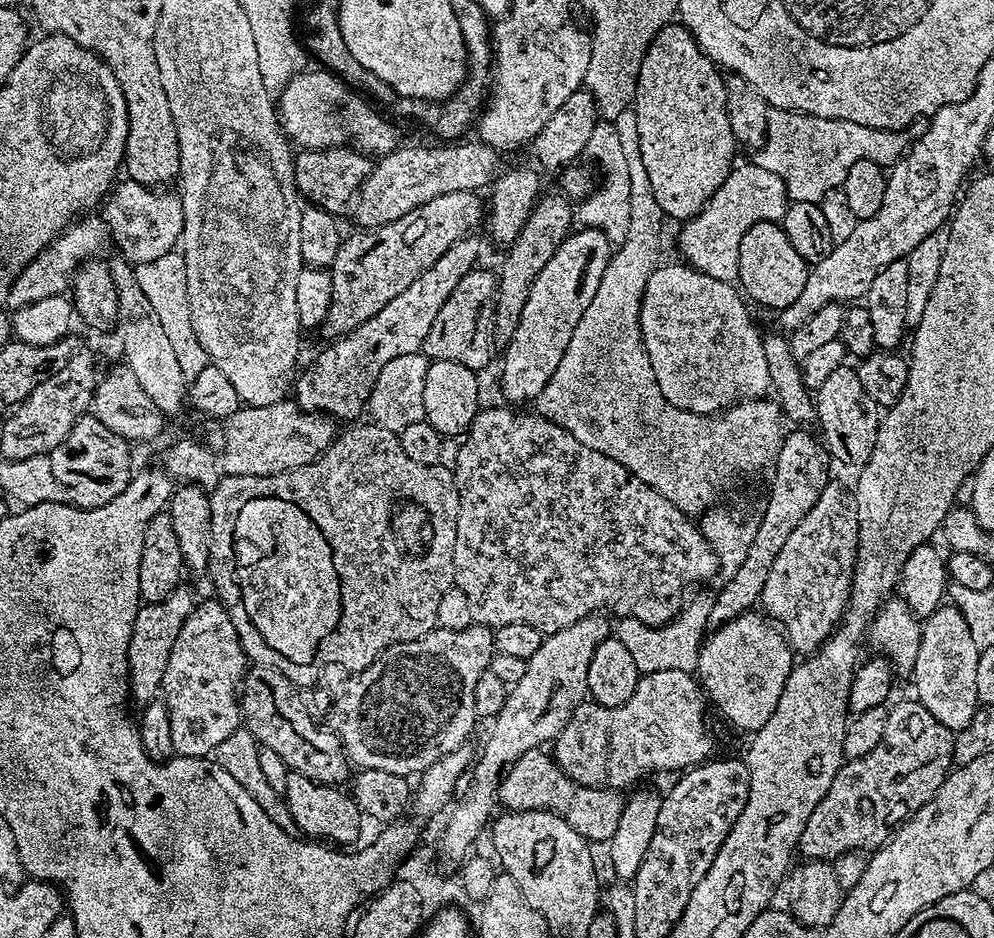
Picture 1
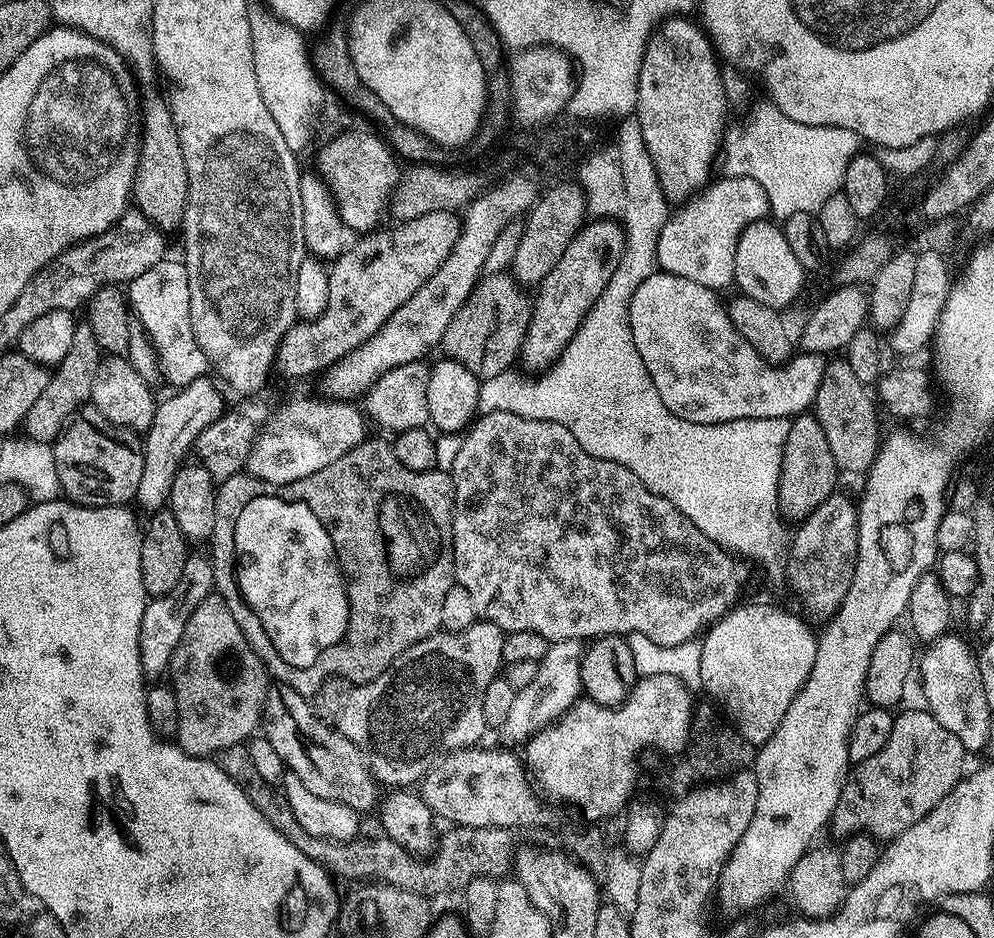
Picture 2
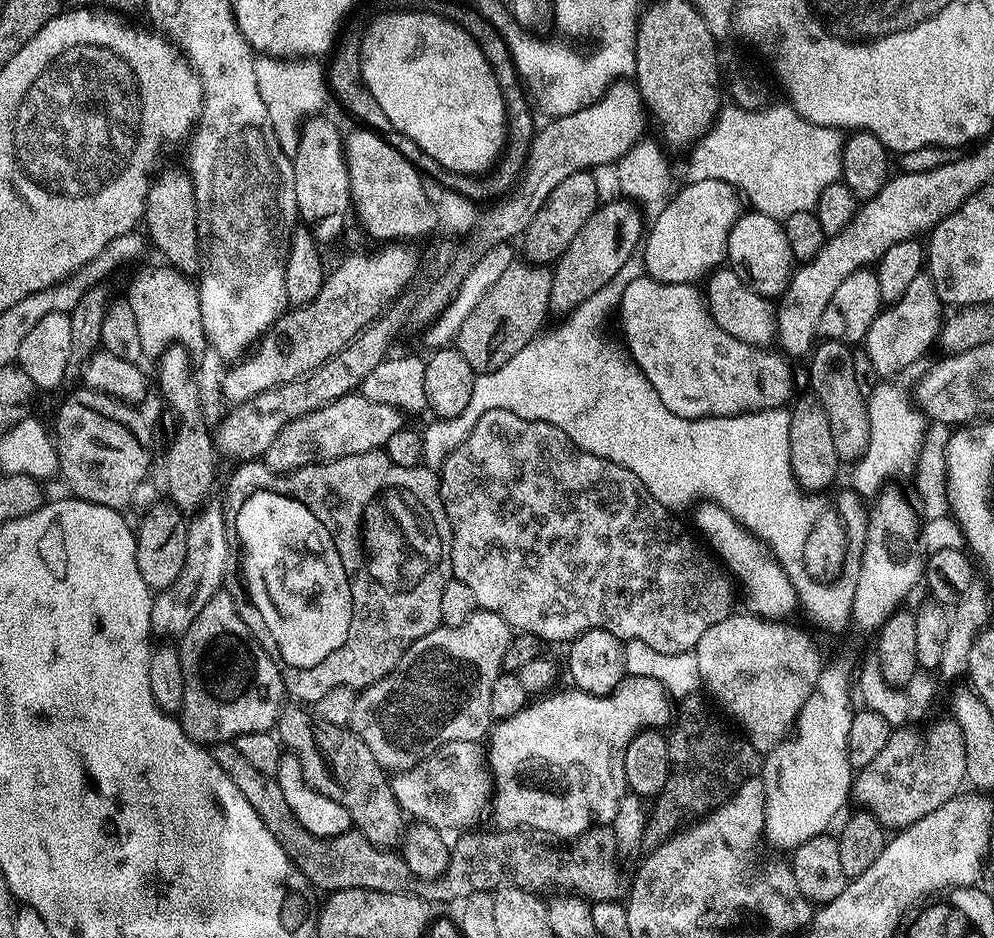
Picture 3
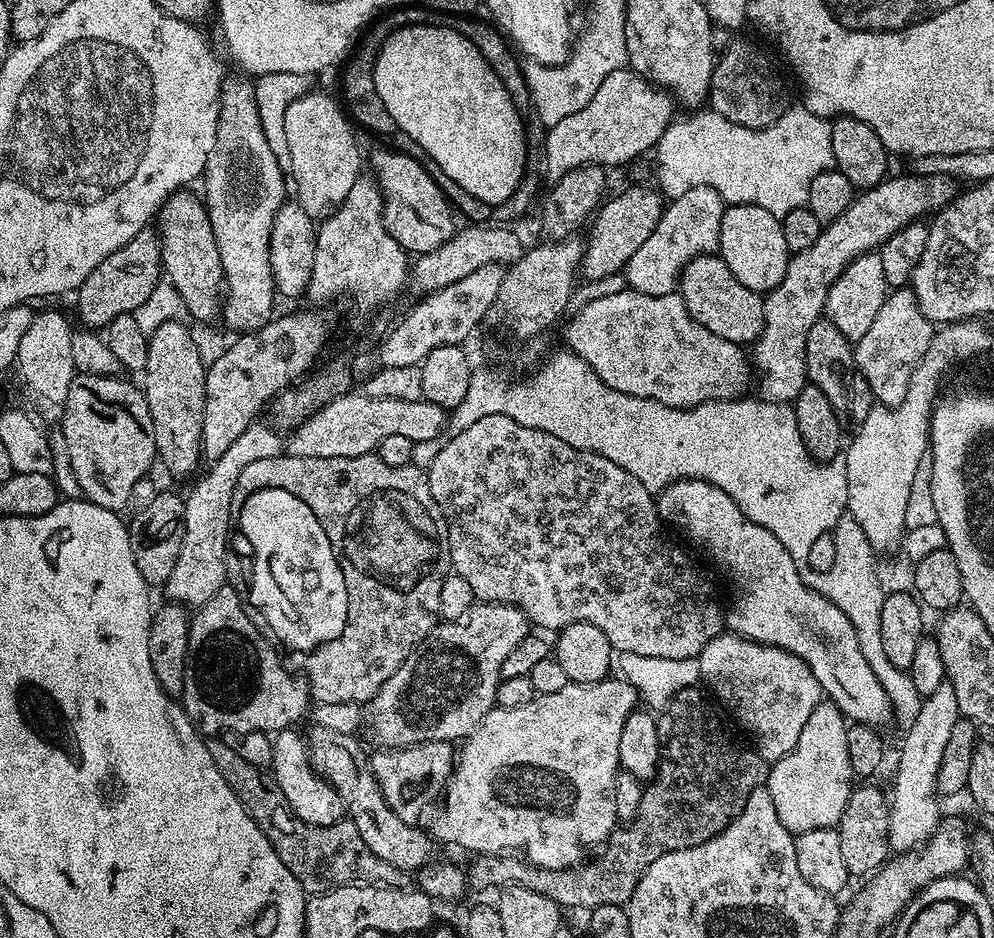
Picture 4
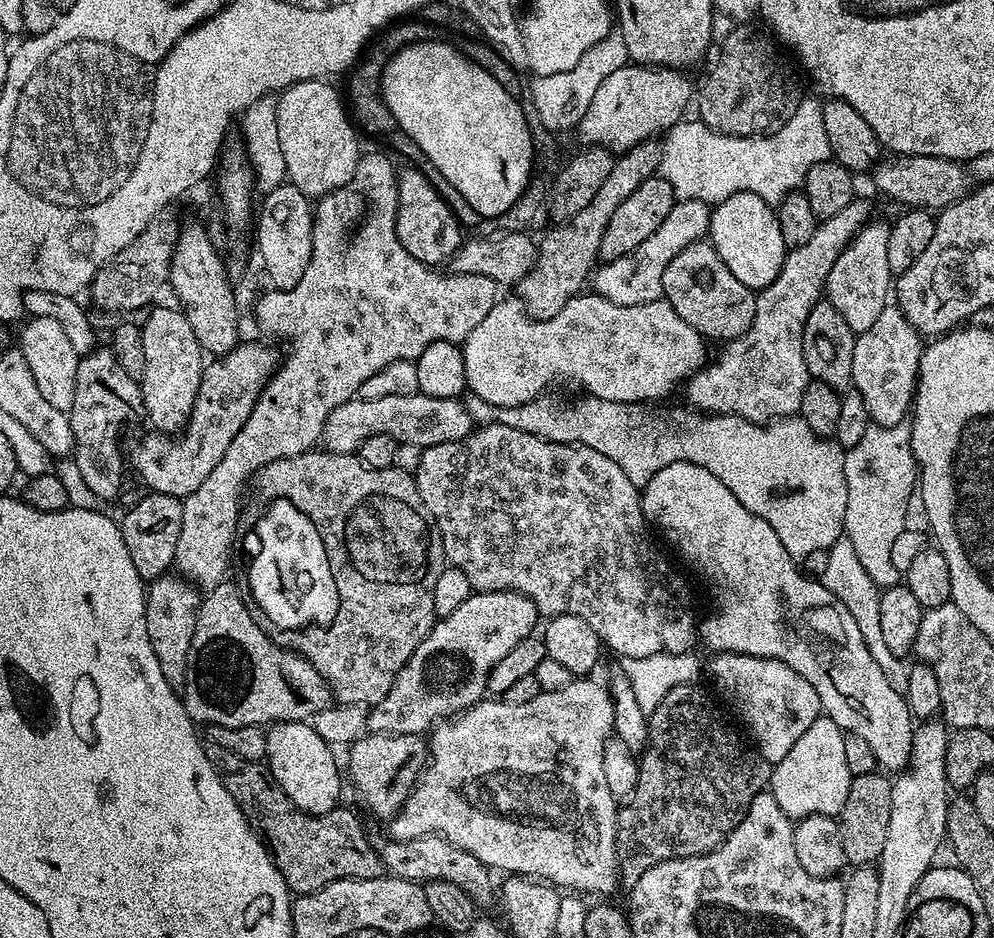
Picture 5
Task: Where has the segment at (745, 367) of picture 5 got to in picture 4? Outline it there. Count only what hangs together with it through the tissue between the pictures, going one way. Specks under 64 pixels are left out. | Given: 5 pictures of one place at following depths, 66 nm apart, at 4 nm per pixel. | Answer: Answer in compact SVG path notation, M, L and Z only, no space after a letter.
M894 176L886 178L872 188L863 189L853 199L851 206L842 214L838 214L838 218L834 218L834 222L823 225L818 239L811 246L806 246L806 250L795 253L789 259L786 274L782 274L782 282L778 282L778 286L771 288L764 296L764 325L760 331L760 339L755 341L750 352L751 367L757 373L760 371L759 395L763 399L775 404L787 404L792 402L804 387L808 380L808 364L804 361L806 334L810 334L810 326L814 326L814 322L824 316L828 288L840 277L842 270L846 270L846 266L850 266L854 258L879 249L880 245L886 242L886 238L890 238L890 234L898 234L898 230L902 230L908 224L923 221L929 214L939 212L951 203L958 192L957 181L951 176Z

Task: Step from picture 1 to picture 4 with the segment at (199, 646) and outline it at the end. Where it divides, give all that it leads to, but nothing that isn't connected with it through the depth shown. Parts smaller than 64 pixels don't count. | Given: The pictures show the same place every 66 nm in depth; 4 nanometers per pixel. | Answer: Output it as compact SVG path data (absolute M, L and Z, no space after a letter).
M231 586L222 587L218 594L214 594L214 598L195 609L188 625L188 653L185 656L182 707L197 732L208 738L216 738L229 732L275 734L283 732L285 728L299 725L304 711L309 711L310 693L307 683L303 679L295 678L300 679L286 667L273 641L264 637L257 630L256 624L250 622L239 591L235 592Z

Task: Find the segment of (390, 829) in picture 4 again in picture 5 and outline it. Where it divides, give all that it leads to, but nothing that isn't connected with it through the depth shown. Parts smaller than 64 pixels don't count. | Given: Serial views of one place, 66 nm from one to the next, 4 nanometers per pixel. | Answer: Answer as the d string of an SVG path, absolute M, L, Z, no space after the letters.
M426 836L423 840L409 840L397 842L391 838L385 839L384 845L379 845L380 861L384 864L385 873L397 876L403 880L427 882L430 880L445 880L454 882L477 905L483 906L488 899L493 899L494 884L490 877L490 869L478 862L474 854L454 846L449 840L443 840L440 836Z

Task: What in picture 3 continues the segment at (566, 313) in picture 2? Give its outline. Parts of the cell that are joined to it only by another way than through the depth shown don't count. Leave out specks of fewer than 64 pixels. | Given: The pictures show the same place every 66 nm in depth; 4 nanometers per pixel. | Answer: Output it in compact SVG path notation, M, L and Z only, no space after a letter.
M624 198L612 199L596 207L594 214L586 218L586 226L574 234L574 242L570 242L551 269L552 291L548 295L550 308L571 310L605 284L615 281L624 263L631 258L632 251L635 248L637 251L641 245L646 230L646 220L644 224L643 218L641 209Z

